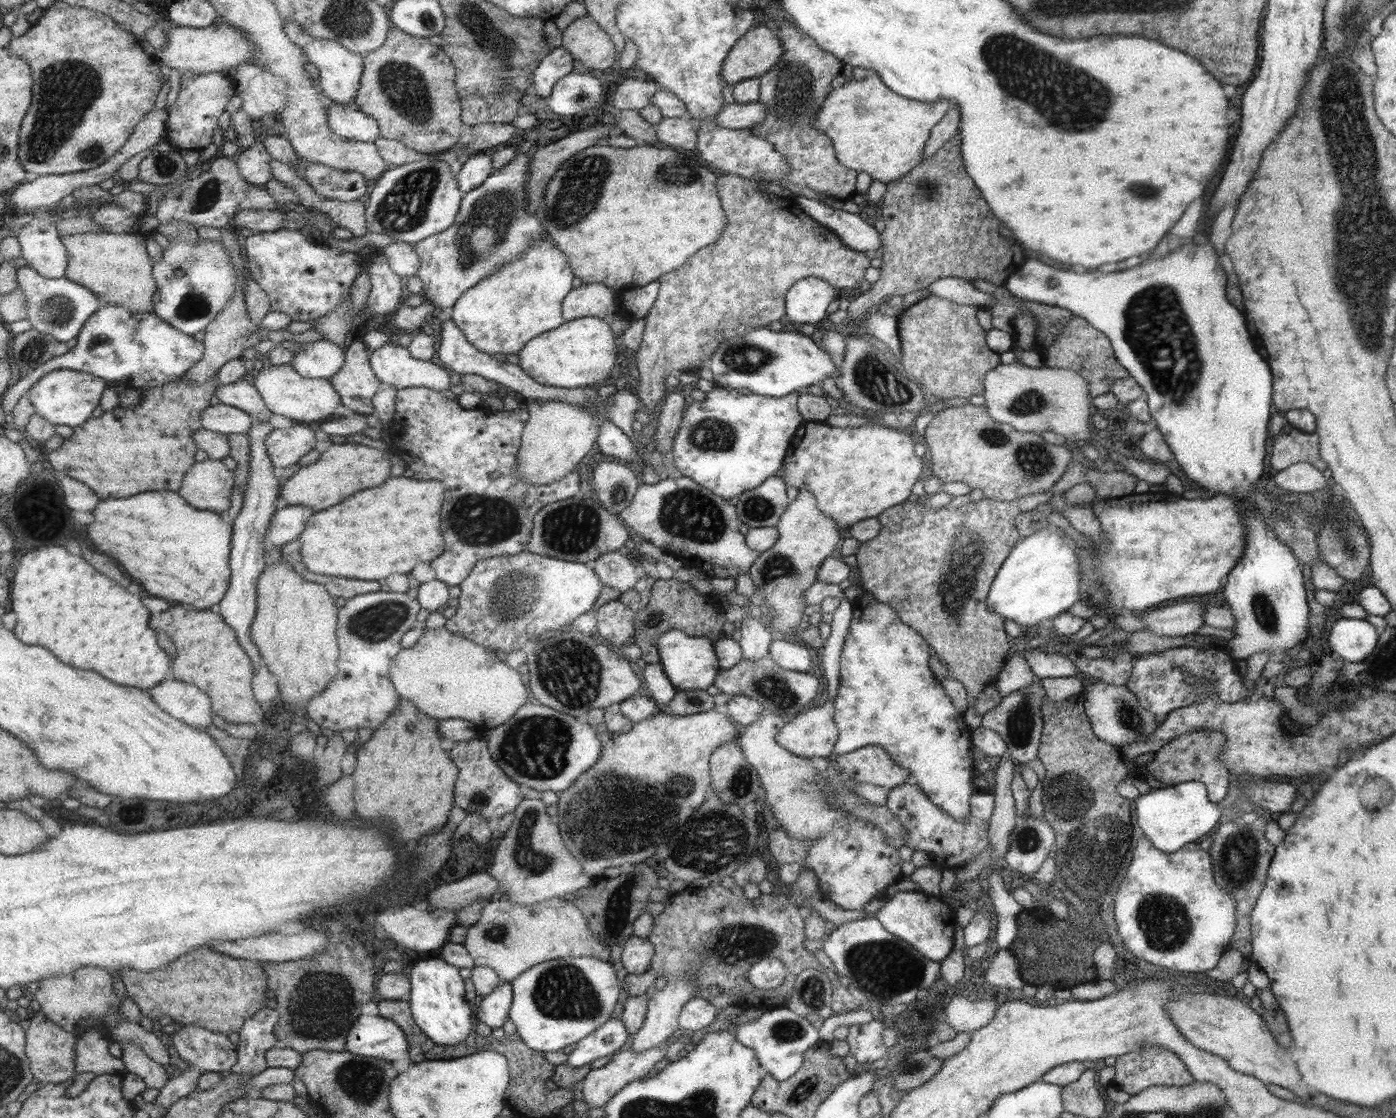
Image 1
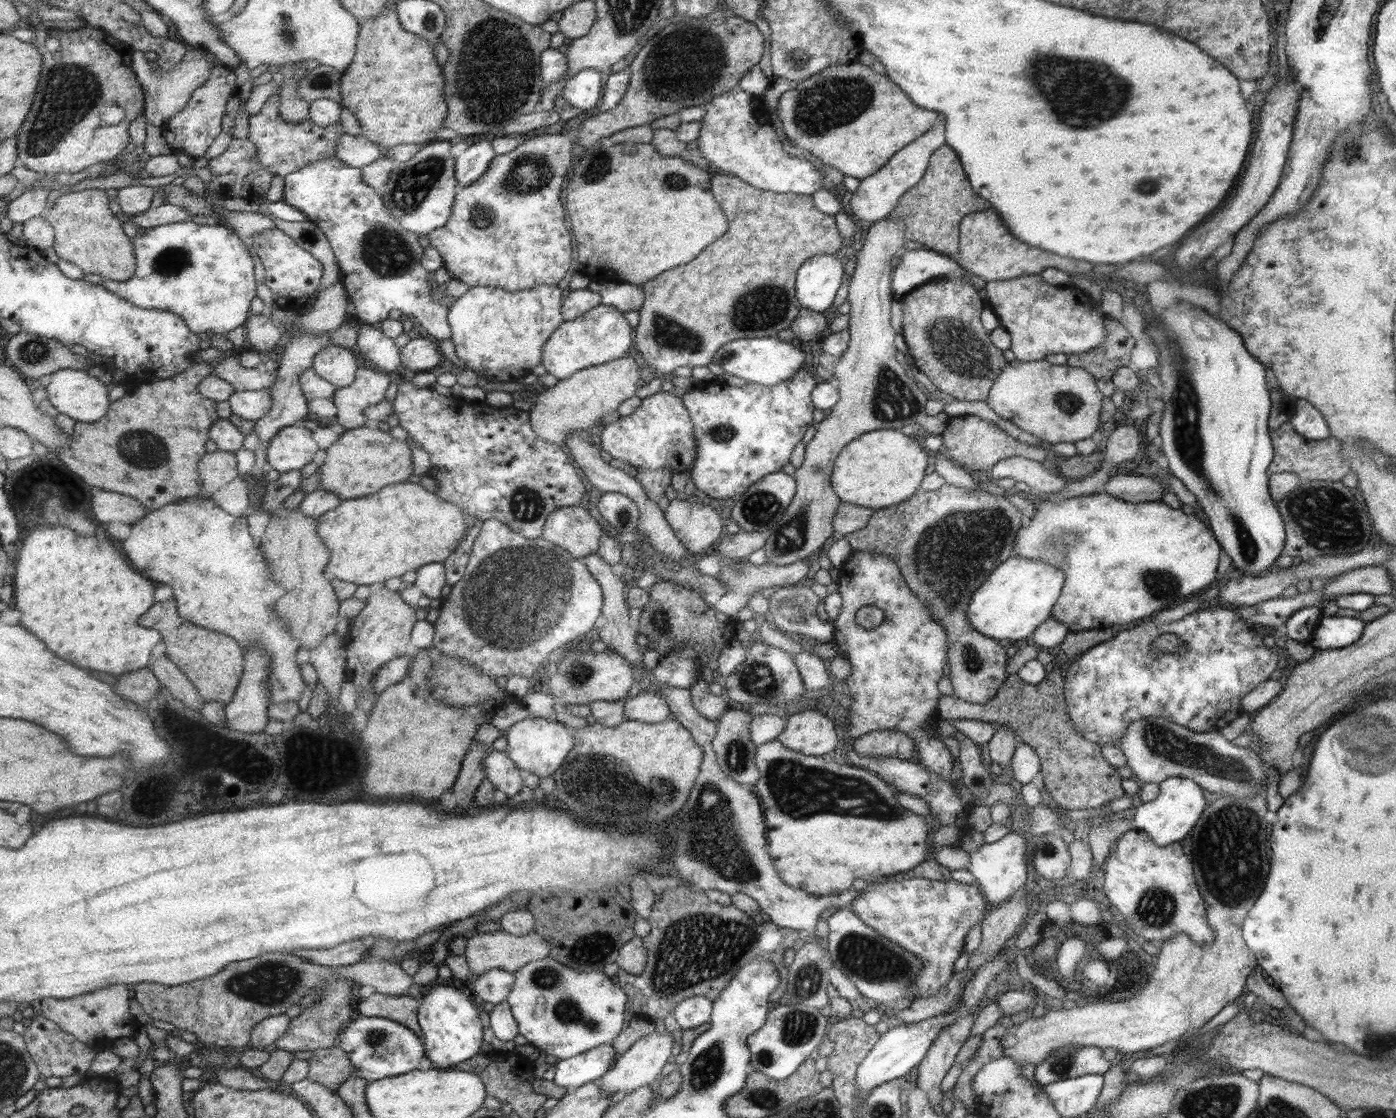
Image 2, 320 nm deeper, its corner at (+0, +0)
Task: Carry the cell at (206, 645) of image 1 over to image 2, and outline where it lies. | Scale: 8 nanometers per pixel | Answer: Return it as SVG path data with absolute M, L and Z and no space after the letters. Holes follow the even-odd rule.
M175 598L157 602L153 610L141 618L141 626L153 626L163 634L167 644L165 654L192 680L205 702L217 701L229 705L244 676L246 657L245 650L235 638L187 622L177 614Z

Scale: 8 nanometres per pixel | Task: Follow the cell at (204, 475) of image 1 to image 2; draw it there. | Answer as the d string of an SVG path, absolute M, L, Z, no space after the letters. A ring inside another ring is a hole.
M217 448L216 451L207 453L201 459L200 473L204 480L201 495L211 498L212 494L240 475L237 470L237 456L235 453Z

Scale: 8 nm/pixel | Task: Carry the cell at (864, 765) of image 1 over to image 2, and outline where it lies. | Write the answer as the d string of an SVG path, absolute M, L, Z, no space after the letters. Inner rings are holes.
M877 730L859 736L853 742L853 753L862 757L909 759L914 755L913 739L895 730Z

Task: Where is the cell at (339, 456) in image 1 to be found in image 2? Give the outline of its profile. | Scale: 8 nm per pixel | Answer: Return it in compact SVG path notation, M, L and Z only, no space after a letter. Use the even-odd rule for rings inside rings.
M365 425L346 430L328 447L325 463L319 469L319 488L338 494L344 501L371 496L386 486L408 482L413 476L415 466L411 444L394 438L389 432L384 432L374 425Z

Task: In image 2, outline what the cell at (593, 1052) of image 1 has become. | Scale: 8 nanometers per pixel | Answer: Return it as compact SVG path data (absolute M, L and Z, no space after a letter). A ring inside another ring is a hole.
M603 1044L585 1054L559 1061L553 1080L569 1090L581 1088L590 1082L600 1082L600 1078L611 1070L615 1058L616 1048Z

